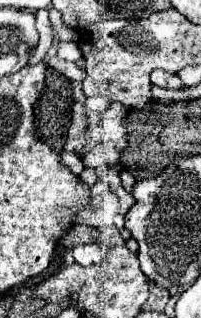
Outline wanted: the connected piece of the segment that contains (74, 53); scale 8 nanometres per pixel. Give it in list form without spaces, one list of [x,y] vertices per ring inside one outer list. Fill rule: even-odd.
[[[61,43],[57,55],[59,55],[61,59],[67,59],[67,61],[79,61],[79,59],[83,57],[79,45],[75,45],[75,43]]]

